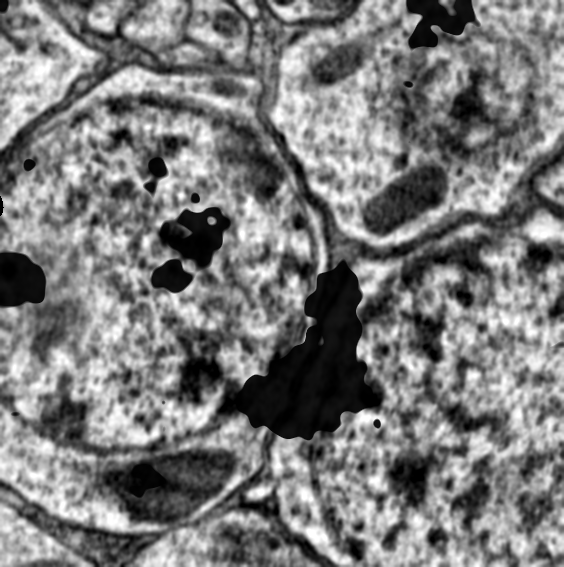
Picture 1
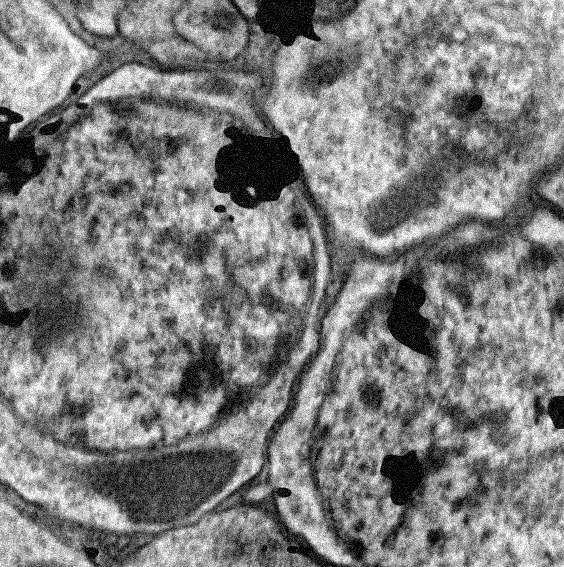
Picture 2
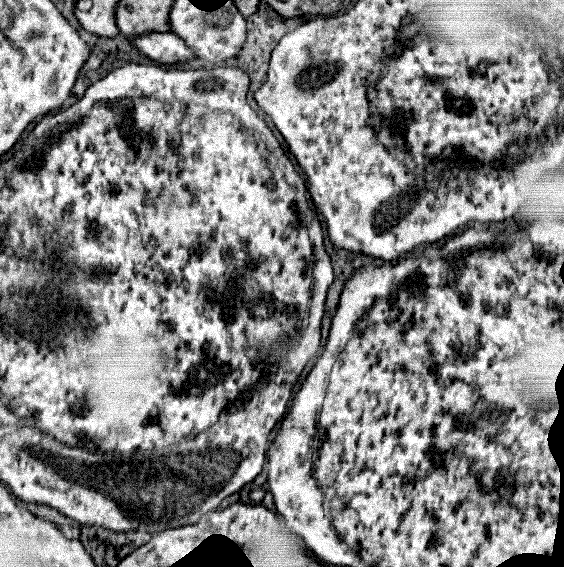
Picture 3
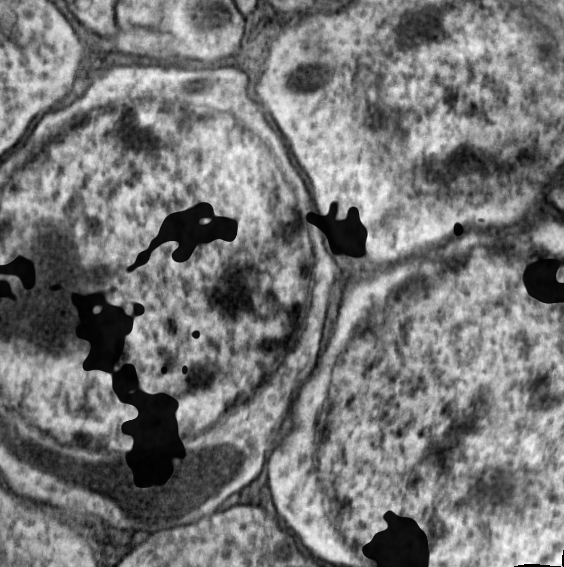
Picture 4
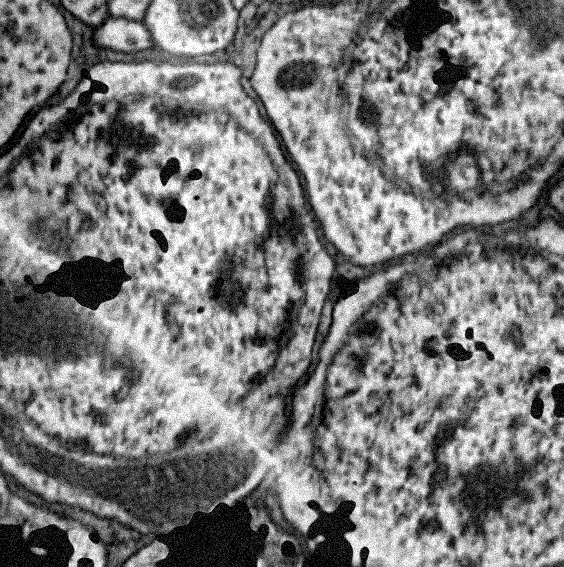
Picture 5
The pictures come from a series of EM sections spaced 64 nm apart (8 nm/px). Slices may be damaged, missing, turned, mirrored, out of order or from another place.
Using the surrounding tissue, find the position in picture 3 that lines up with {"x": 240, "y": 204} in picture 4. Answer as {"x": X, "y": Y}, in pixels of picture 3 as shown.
{"x": 240, "y": 204}

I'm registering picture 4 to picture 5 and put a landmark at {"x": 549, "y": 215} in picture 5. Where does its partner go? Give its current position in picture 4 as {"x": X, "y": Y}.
{"x": 555, "y": 219}

